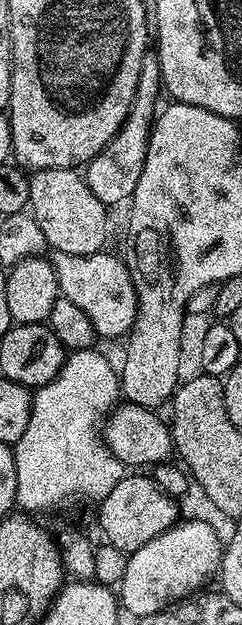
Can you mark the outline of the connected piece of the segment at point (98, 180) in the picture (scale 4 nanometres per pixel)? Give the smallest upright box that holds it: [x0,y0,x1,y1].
[85,58,161,204]

